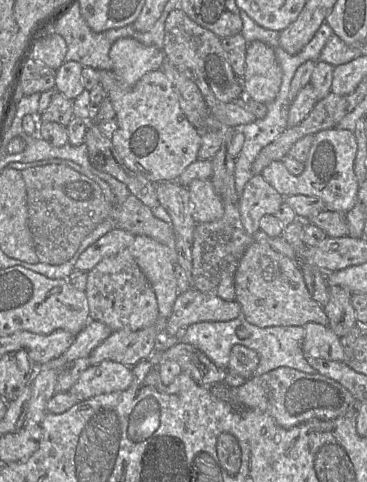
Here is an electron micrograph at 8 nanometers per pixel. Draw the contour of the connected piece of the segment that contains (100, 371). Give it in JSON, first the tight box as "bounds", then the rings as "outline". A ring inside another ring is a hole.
{"bounds":[67,361,133,401],"outline":[[[103,361],[90,365],[67,392],[79,401],[118,391],[124,391],[133,382],[131,367],[114,361]]]}

